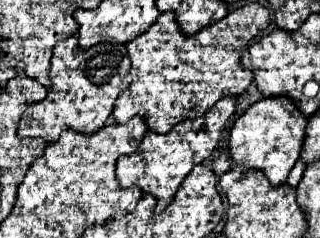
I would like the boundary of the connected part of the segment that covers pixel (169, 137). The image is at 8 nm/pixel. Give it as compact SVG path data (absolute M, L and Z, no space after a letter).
M222 98L204 116L184 120L182 124L176 124L168 134L146 132L138 150L130 156L122 156L122 160L118 160L116 164L116 178L120 182L120 188L140 188L144 194L156 198L154 212L162 212L174 200L178 186L192 172L192 168L214 152L226 120L234 112L234 102L236 98Z

